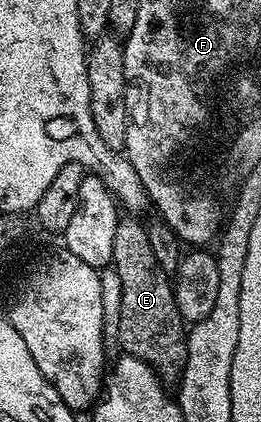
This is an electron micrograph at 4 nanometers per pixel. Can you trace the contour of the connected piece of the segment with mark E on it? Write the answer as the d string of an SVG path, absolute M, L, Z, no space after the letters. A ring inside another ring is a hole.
M134 215L119 216L116 223L116 243L114 244L114 260L112 269L118 272L118 285L122 288L122 302L118 305L118 341L131 357L144 359L158 372L163 382L177 382L186 366L187 322L182 320L180 311L174 302L174 287L171 278L160 267L156 254L152 252L152 243L148 240L148 228L141 225Z

